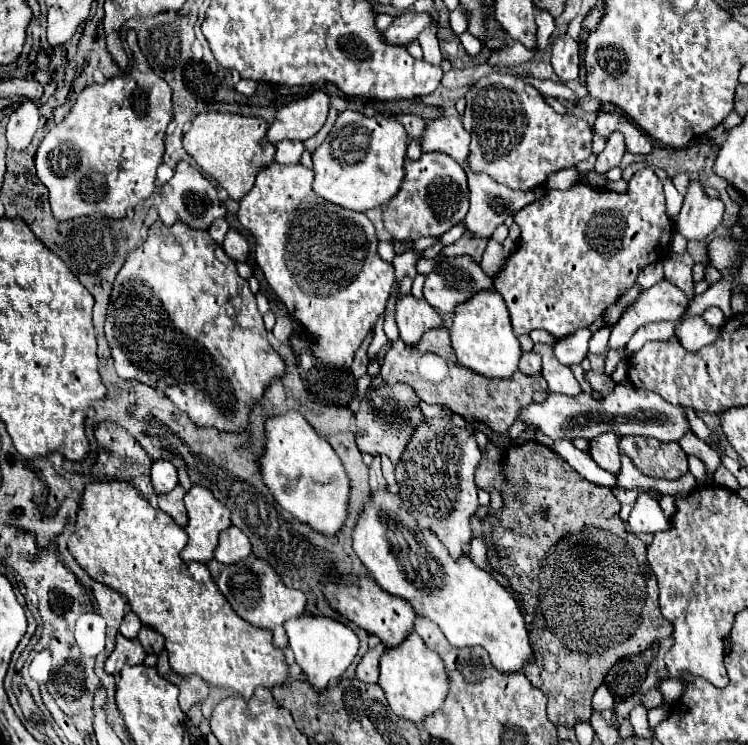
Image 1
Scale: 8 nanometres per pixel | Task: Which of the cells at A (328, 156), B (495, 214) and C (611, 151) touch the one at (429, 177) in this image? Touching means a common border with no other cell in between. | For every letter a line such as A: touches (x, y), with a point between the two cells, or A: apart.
A: touches (400, 184)
B: touches (468, 191)
C: apart

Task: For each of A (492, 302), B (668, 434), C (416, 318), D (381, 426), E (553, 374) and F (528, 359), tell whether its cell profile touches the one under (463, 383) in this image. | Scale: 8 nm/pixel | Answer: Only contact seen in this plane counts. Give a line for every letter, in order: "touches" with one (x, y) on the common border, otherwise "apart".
A: touches (469, 367)
B: touches (520, 410)
C: touches (421, 337)
D: touches (405, 386)
E: touches (545, 381)
F: touches (527, 373)

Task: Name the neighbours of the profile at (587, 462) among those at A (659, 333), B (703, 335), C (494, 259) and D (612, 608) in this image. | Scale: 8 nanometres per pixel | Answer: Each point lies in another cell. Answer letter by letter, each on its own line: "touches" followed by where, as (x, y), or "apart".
A: apart
B: apart
C: apart
D: touches (577, 473)

